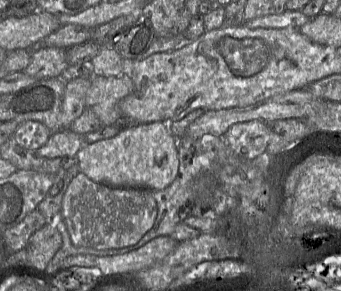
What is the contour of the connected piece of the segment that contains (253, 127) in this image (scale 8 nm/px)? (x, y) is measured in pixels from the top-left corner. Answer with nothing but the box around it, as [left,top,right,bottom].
[224,120,270,160]

